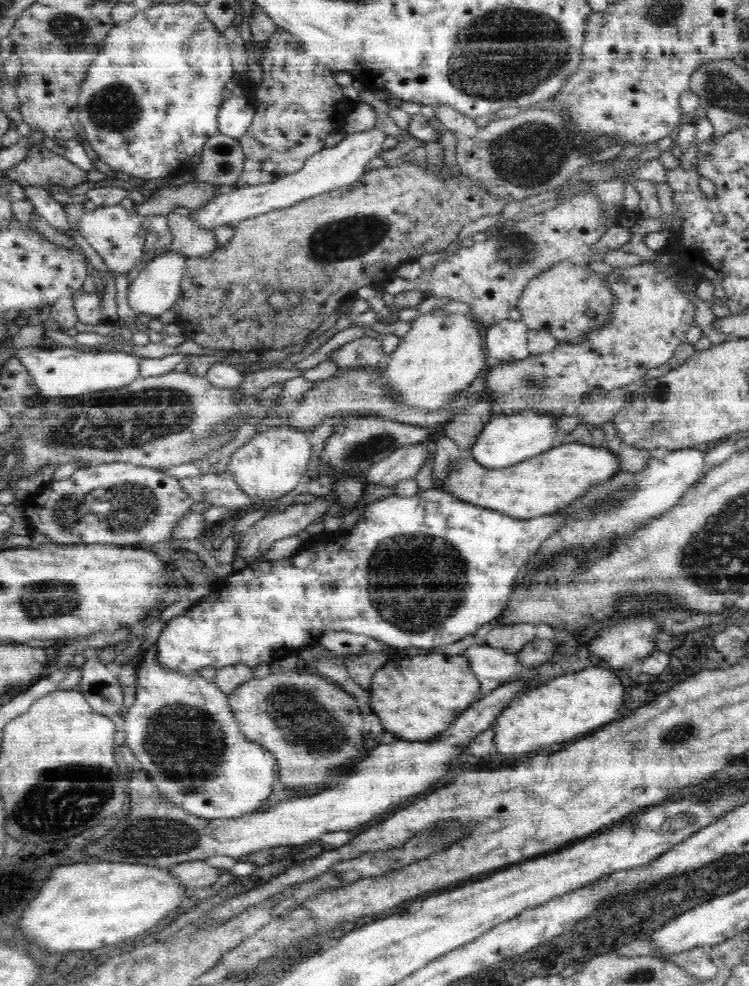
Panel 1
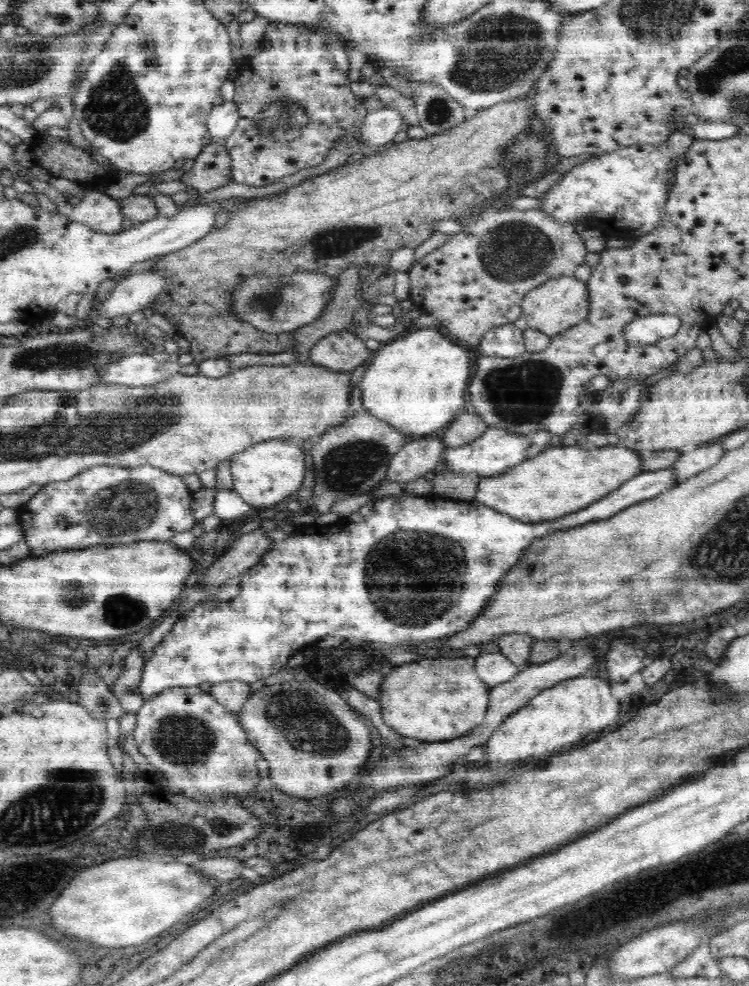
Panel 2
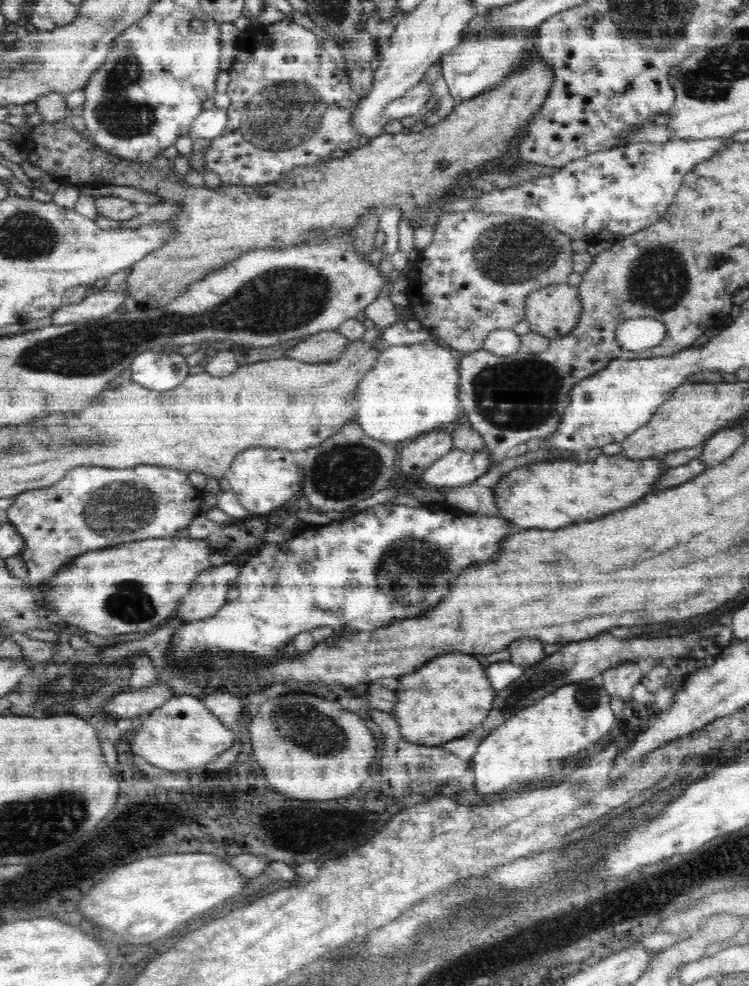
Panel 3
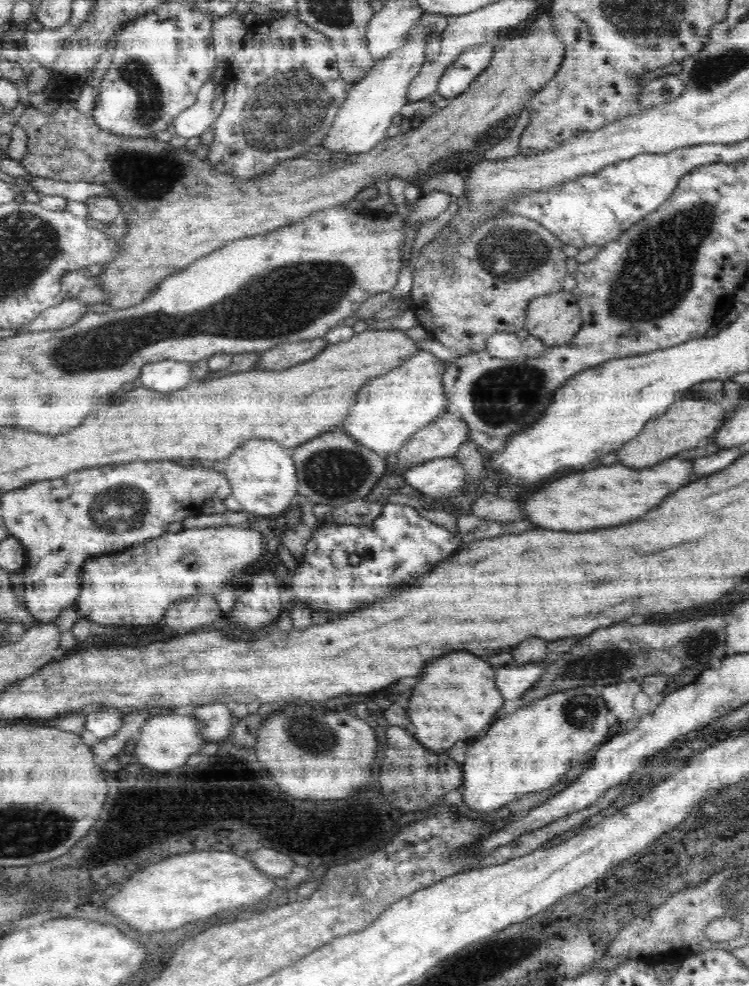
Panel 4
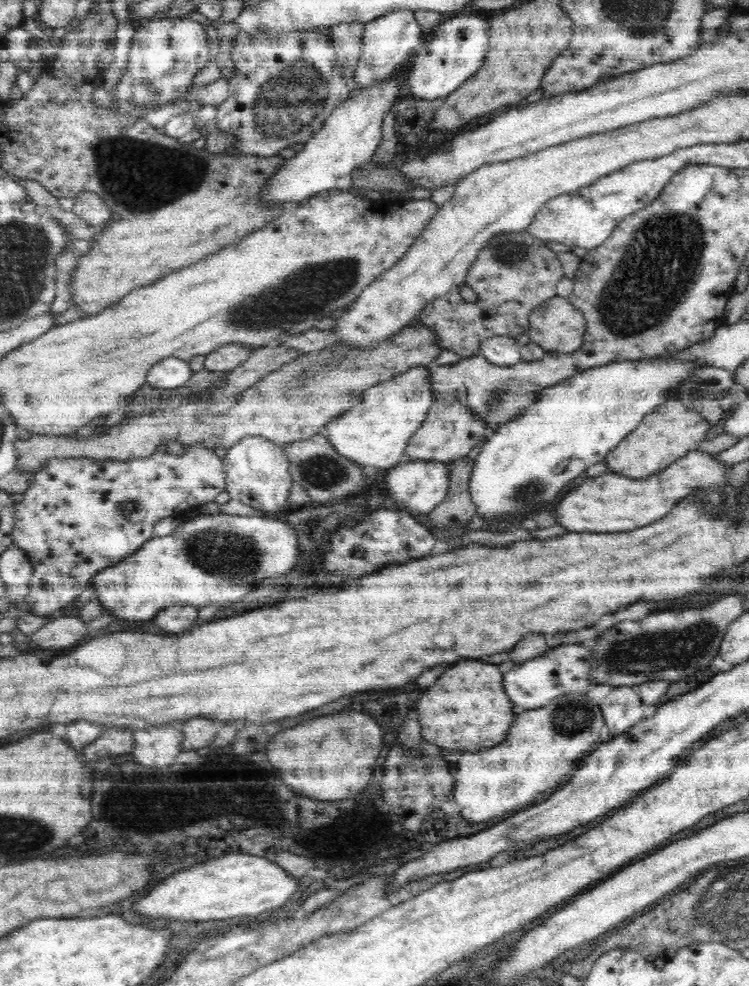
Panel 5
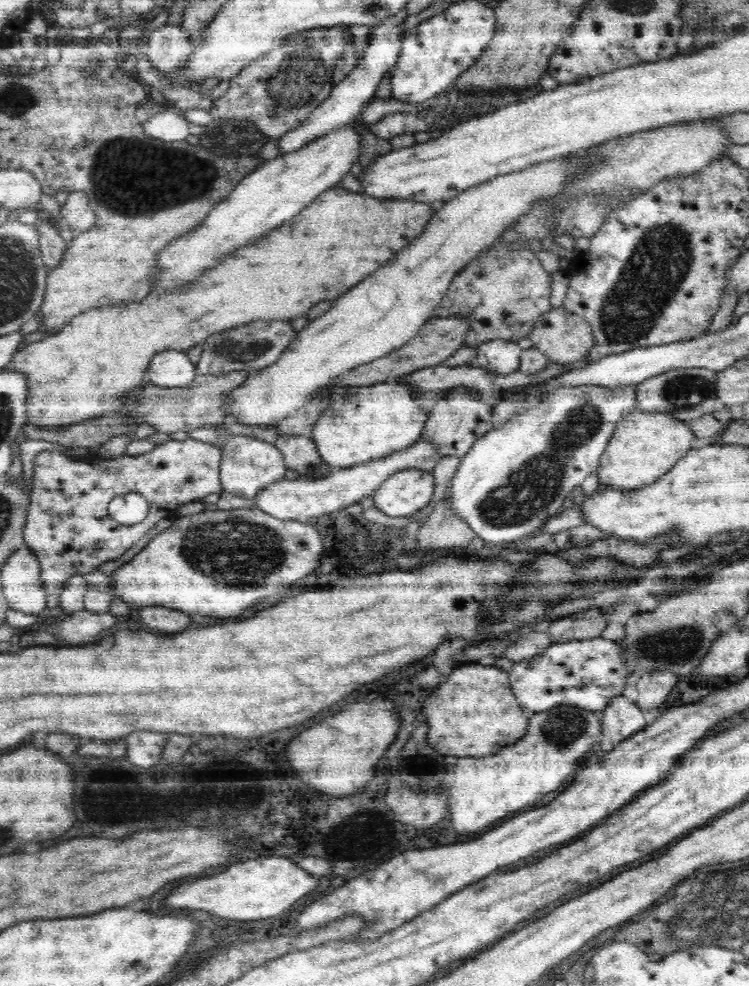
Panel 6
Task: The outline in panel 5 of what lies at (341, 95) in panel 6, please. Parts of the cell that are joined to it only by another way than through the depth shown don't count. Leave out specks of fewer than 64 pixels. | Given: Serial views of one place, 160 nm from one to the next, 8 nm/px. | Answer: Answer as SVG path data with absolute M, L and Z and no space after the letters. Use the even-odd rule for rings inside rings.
M412 10L390 12L366 23L363 47L353 78L350 81L350 91L378 84L384 78L395 74L395 71L407 64L412 52L423 44L424 39L425 36Z

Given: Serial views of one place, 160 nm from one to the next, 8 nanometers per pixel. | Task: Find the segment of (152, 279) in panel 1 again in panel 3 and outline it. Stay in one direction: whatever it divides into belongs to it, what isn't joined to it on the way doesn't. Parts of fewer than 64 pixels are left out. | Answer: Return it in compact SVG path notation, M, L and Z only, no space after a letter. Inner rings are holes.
M127 288L114 290L114 292L94 289L90 294L74 304L61 304L56 307L56 310L53 310L50 315L51 324L58 326L100 318L105 314L116 311L118 306L124 306L124 298L128 295Z

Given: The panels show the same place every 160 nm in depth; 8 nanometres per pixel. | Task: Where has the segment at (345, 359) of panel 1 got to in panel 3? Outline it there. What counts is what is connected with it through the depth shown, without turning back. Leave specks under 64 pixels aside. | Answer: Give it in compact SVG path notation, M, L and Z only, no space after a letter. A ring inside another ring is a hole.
M324 330L297 342L284 353L284 357L308 363L333 361L351 342L339 330Z

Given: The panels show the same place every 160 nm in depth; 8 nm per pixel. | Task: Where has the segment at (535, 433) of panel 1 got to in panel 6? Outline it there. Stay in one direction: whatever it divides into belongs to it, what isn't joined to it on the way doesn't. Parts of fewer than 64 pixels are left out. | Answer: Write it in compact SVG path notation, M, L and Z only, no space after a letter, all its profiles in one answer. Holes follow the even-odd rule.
M398 470L392 476L388 476L382 486L375 490L370 496L374 501L374 507L380 510L384 516L384 520L393 520L402 522L416 514L418 511L425 511L425 507L429 504L434 492L434 476L432 472L425 470Z

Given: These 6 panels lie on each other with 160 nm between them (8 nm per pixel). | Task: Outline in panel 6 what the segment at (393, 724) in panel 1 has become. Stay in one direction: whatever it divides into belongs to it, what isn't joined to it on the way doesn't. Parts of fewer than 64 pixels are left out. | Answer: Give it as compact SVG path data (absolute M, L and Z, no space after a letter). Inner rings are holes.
M468 664L456 668L448 680L426 700L424 704L426 722L430 726L428 742L432 748L436 748L441 756L472 756L476 758L492 756L504 746L510 746L518 742L526 730L528 730L528 718L522 712L520 703L512 691L509 681L509 673L502 672L494 666L480 666L480 664Z

